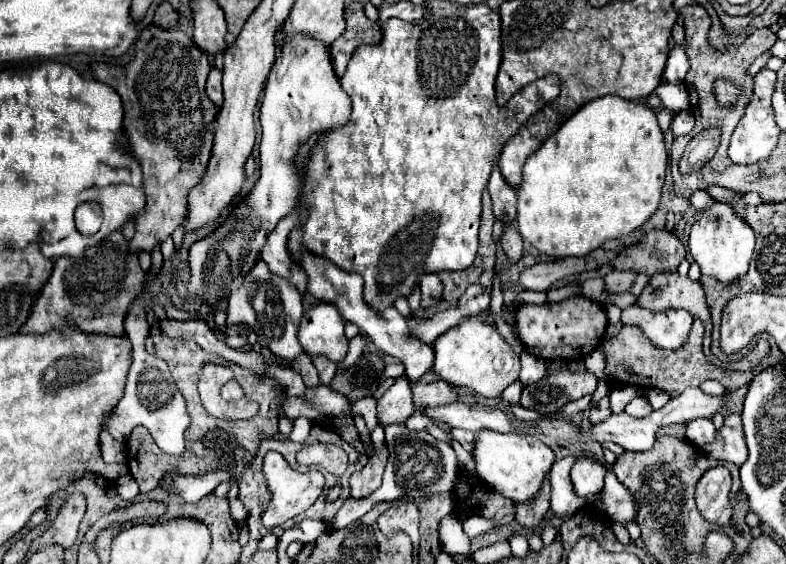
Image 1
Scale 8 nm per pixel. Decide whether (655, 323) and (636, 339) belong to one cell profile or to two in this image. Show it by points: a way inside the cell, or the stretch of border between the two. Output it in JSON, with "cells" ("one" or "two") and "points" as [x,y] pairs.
{"cells":"two","points":[[623,325],[639,326],[656,346],[671,351],[679,350],[687,345],[691,327],[693,326],[693,319]]}

